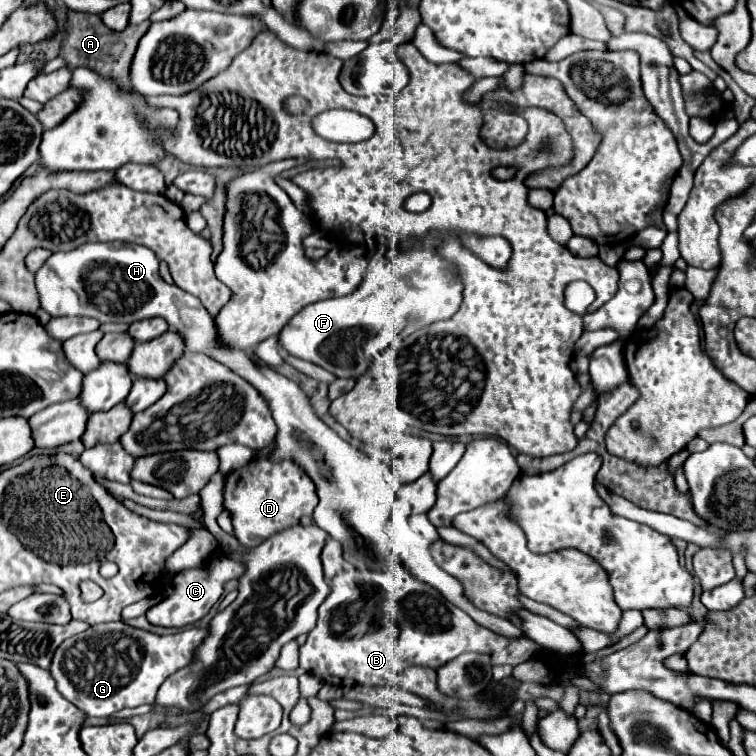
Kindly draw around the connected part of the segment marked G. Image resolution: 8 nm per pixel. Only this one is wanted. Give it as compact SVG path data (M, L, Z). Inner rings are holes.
M122 621L100 623L62 643L54 653L50 673L58 691L90 717L110 717L124 707L138 707L144 703L164 715L182 715L182 709L158 707L156 693L162 681L192 663L194 651L206 635L208 631L198 627L172 635L154 635Z

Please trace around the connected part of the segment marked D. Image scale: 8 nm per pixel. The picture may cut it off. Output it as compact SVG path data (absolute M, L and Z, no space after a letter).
M274 441L268 447L254 451L254 457L244 467L226 475L224 509L232 517L234 527L232 535L244 547L256 547L274 533L298 525L300 517L310 515L318 505L316 485L306 475L306 471L288 459L272 463L270 459L272 449Z

